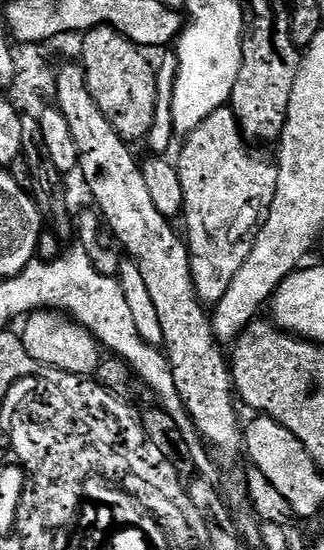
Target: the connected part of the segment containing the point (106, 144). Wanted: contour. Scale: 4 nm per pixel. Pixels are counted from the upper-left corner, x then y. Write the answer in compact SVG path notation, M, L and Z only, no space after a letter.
M74 62L58 70L56 86L54 100L58 110L67 119L72 138L76 141L79 173L82 172L105 225L108 224L114 232L115 238L134 260L147 283L148 294L155 303L160 328L164 333L162 341L173 370L173 381L189 410L195 431L198 432L206 420L240 420L234 409L229 363L214 337L207 311L192 282L187 243L181 235L177 236L171 225L173 223L153 205L139 161L137 158L135 160L129 143L120 139L92 98L82 66Z

